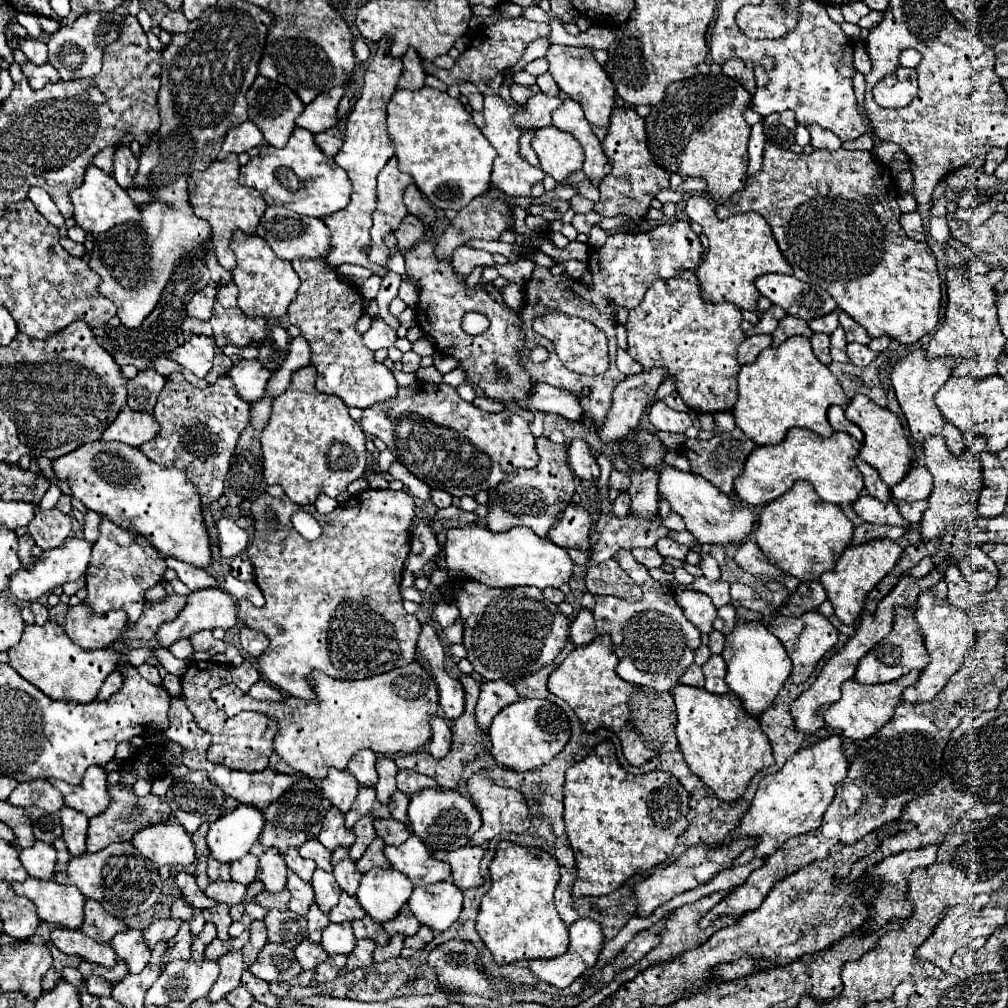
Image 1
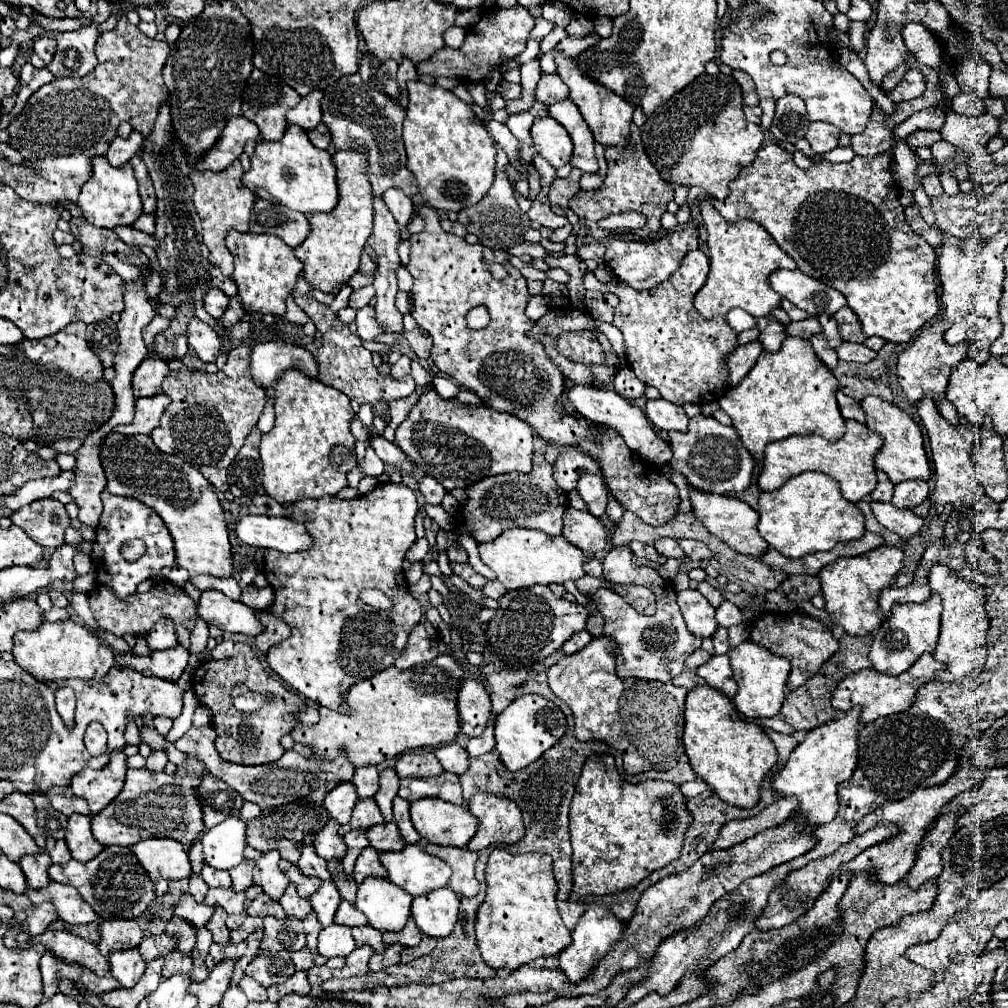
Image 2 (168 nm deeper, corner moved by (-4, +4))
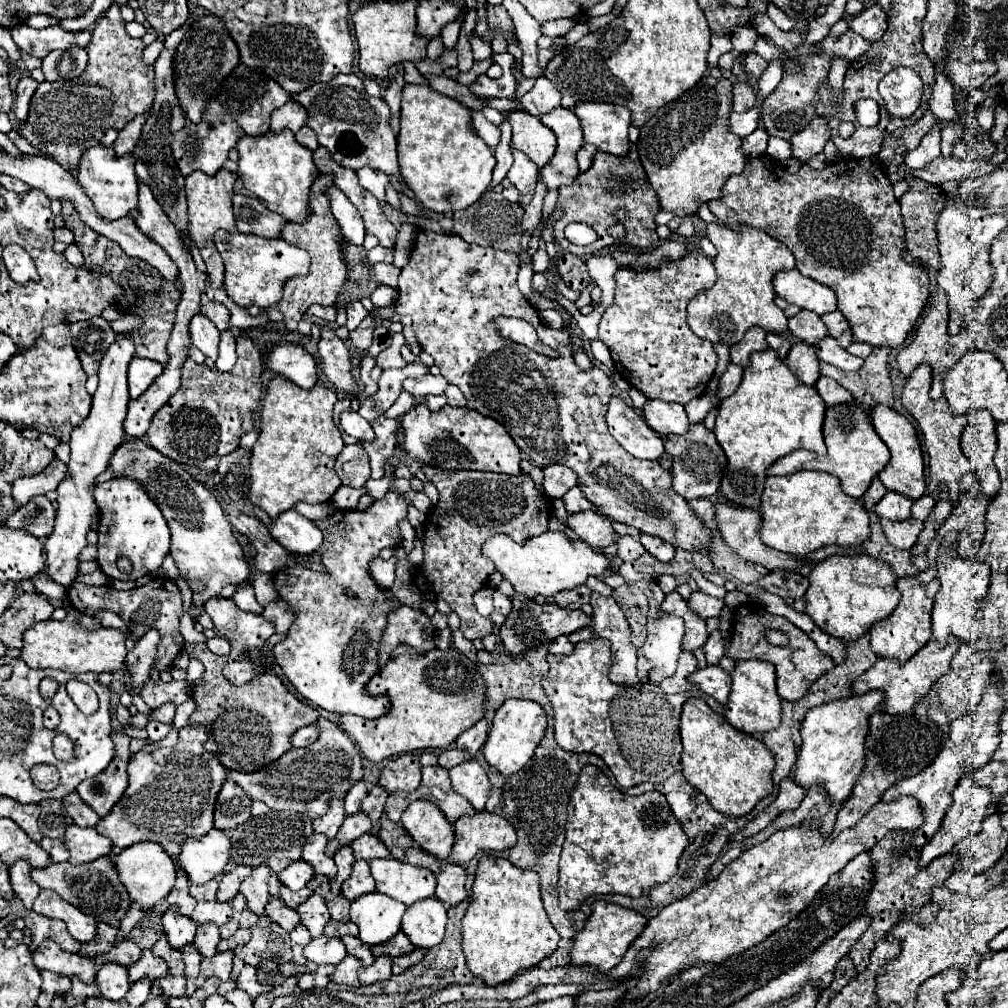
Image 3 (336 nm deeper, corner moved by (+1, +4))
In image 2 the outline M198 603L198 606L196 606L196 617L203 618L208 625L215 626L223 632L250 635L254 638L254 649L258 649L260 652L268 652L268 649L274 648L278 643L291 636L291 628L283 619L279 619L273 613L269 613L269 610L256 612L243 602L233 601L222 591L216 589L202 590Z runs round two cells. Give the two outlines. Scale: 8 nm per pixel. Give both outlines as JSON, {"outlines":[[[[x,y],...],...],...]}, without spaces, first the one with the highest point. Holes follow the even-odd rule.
{"outlines":[[[[202,590],[198,603],[195,616],[203,618],[210,626],[223,632],[242,633],[253,638],[263,633],[264,627],[258,612],[243,602],[233,601],[222,591]]],[[[269,610],[265,612],[258,612],[259,620],[263,624],[264,630],[260,635],[254,638],[254,649],[258,649],[263,653],[268,652],[268,649],[274,648],[278,643],[290,638],[291,628],[283,619],[279,619]]]]}

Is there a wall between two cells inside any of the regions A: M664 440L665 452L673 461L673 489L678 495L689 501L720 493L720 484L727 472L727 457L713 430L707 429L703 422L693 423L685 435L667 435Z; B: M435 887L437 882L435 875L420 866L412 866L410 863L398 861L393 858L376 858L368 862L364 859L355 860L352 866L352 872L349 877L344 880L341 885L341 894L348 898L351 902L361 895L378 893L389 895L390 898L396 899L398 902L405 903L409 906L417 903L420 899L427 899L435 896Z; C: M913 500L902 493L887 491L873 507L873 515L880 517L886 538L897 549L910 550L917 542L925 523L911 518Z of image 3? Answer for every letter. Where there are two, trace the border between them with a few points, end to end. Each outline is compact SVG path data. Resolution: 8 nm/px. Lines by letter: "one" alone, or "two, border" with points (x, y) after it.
A: one
B: two, border (369, 862), (368, 866), (376, 890)
C: two, border (881, 518), (885, 517), (894, 520), (910, 518)

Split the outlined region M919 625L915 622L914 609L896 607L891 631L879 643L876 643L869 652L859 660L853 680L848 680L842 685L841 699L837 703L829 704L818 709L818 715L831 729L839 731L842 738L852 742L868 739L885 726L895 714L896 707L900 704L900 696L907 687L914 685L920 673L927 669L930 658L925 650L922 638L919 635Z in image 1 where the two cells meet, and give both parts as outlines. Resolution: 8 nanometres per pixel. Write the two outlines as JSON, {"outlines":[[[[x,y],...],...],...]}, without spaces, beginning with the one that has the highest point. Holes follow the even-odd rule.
{"outlines":[[[[896,607],[891,631],[859,660],[853,680],[857,683],[881,684],[900,679],[911,671],[925,671],[930,658],[918,631],[919,625],[915,622],[914,609]]],[[[911,671],[900,679],[881,684],[864,684],[848,680],[842,685],[841,699],[837,703],[820,707],[818,715],[831,729],[839,731],[844,740],[859,742],[868,739],[892,719],[896,707],[900,704],[900,696],[903,691],[914,685],[918,681],[919,675],[918,671]]]]}

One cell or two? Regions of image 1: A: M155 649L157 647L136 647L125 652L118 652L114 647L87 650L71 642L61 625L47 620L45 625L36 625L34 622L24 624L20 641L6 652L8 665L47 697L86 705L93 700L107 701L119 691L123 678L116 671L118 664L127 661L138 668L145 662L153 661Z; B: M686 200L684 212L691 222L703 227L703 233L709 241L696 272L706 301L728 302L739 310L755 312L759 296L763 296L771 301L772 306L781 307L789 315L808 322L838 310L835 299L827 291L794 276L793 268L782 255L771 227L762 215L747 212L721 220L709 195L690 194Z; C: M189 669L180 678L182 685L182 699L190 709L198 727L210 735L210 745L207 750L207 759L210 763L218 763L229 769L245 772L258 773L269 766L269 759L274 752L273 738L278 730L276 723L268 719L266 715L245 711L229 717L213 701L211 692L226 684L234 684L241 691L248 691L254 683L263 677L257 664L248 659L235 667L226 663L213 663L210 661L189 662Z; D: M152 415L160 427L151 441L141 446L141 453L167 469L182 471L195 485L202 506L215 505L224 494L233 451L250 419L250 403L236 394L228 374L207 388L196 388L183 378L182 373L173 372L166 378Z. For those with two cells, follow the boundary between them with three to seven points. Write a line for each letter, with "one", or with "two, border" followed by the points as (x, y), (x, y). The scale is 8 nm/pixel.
A: two, border (115, 670), (104, 679), (94, 700)
B: two, border (792, 273), (774, 272), (761, 274), (753, 282), (760, 295)
C: one
D: one

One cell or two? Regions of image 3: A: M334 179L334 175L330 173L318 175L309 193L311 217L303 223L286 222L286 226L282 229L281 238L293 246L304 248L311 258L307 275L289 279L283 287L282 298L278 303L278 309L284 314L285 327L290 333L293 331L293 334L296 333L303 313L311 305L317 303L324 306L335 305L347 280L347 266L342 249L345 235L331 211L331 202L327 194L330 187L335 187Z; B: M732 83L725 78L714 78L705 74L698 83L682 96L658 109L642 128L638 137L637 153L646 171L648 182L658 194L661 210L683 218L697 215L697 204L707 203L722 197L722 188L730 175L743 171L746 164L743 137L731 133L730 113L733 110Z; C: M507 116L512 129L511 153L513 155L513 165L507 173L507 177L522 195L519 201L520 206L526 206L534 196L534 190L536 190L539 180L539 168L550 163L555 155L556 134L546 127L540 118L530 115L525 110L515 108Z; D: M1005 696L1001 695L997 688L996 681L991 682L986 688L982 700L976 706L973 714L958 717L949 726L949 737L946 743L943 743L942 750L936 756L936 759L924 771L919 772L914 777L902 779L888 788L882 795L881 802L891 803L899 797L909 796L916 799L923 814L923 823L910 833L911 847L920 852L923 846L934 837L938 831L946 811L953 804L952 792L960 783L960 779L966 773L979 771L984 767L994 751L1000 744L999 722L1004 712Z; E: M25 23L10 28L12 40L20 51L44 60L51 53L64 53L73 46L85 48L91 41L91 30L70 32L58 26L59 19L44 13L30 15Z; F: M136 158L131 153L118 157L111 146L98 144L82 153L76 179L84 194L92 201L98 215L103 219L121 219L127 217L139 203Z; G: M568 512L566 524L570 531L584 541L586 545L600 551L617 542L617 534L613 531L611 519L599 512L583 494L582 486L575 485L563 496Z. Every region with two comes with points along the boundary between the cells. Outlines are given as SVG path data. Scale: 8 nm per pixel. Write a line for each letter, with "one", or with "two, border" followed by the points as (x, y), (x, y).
A: one
B: one
C: two, border (511, 148), (513, 147), (524, 153), (538, 168)
D: one
E: two, border (24, 24), (34, 28), (43, 28), (57, 24)
F: one
G: two, border (597, 511), (586, 509), (568, 514)

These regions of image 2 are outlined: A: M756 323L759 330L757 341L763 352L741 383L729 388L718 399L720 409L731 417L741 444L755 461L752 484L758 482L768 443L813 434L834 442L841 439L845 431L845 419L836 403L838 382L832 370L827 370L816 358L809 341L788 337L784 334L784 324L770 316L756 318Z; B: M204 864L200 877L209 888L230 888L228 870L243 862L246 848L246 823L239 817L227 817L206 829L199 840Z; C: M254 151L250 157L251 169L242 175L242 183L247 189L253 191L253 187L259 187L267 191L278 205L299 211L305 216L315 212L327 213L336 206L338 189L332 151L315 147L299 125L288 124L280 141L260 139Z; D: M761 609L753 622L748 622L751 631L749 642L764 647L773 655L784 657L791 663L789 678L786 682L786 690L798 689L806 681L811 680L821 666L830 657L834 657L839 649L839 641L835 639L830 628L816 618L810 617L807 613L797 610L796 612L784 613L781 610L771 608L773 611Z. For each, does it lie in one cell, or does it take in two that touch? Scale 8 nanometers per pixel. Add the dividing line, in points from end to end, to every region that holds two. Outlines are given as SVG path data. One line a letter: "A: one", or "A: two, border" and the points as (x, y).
A: two, border (787, 335), (779, 348), (774, 352), (763, 350)
B: two, border (204, 864), (216, 869), (227, 870)
C: one
D: one

